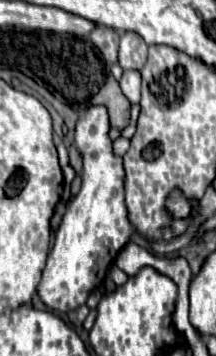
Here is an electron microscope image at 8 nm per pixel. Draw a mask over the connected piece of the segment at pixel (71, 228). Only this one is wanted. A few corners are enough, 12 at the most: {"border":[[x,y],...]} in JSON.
{"border":[[103,106],[75,128],[83,184],[49,250],[41,302],[85,304],[135,232]]}

